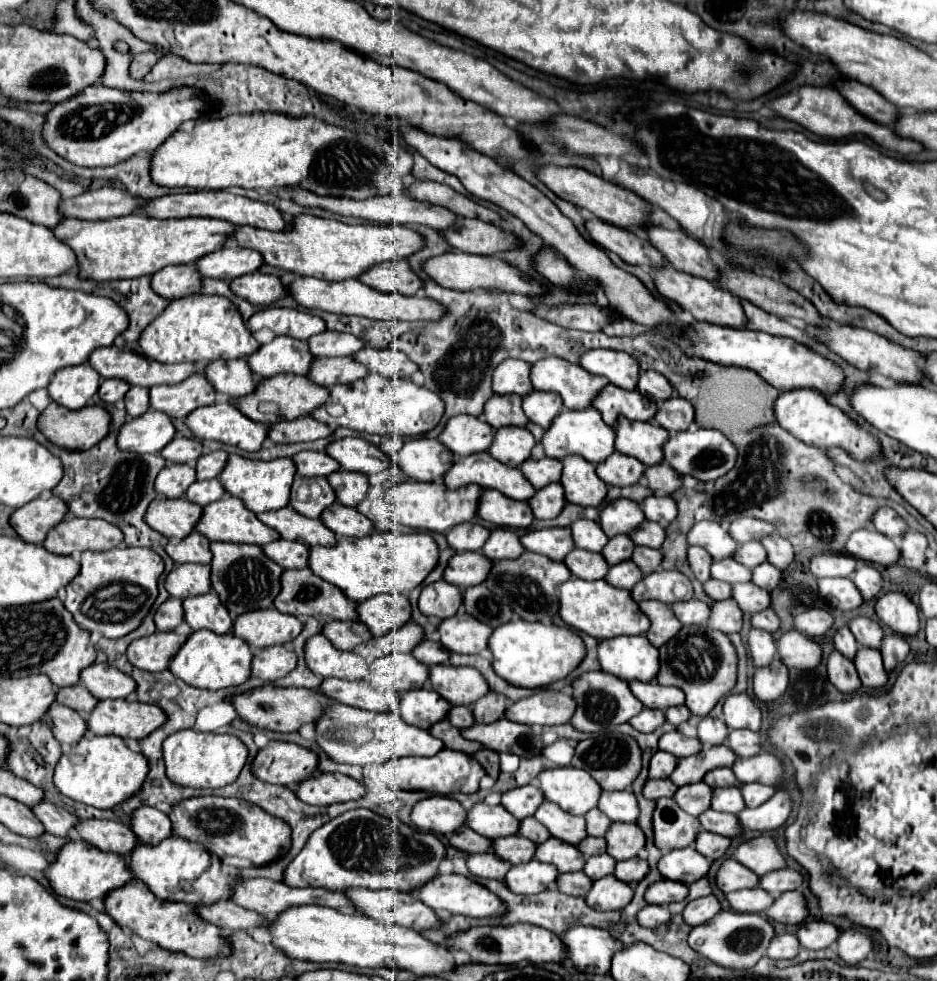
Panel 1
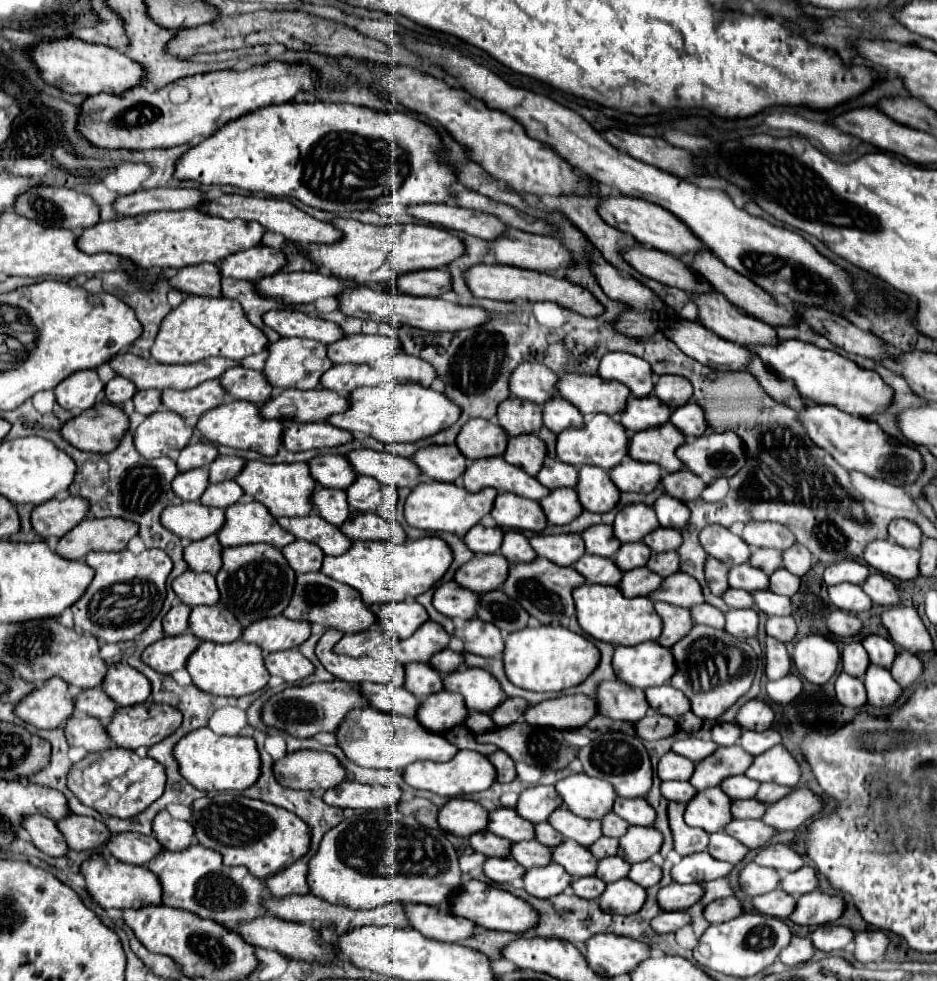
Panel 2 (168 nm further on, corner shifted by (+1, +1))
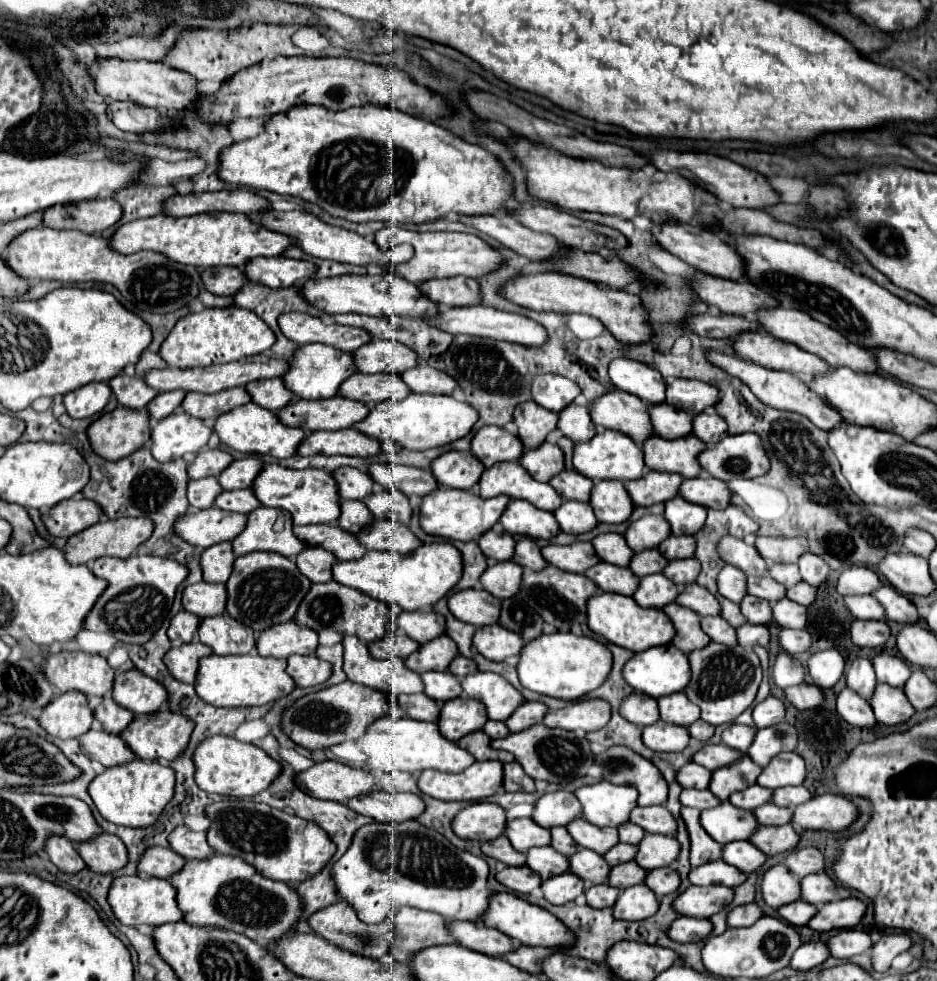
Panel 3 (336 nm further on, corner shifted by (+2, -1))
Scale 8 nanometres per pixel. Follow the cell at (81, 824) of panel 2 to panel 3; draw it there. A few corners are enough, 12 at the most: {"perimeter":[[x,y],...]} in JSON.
{"perimeter":[[107,832],[75,844],[87,868],[113,874],[127,866],[125,844]]}

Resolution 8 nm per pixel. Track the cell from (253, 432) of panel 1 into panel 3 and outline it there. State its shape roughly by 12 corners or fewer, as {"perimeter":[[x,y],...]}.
{"perimeter":[[255,402],[219,416],[215,434],[237,452],[297,454],[305,430]]}

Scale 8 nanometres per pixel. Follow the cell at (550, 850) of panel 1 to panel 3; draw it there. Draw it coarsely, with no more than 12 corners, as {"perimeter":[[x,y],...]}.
{"perimeter":[[587,848],[569,858],[571,872],[589,884],[605,884],[605,858]]}

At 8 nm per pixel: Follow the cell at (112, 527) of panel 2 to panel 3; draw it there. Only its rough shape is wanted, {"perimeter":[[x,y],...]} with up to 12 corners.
{"perimeter":[[149,518],[97,522],[71,536],[69,564],[129,558],[153,534]]}

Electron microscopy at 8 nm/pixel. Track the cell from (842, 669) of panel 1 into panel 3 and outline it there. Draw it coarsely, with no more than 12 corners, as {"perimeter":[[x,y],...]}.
{"perimeter":[[845,688],[837,712],[855,728],[877,724],[869,702]]}

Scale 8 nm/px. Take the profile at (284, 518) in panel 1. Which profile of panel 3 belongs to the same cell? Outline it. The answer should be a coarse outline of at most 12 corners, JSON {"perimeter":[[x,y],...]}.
{"perimeter":[[337,524],[295,526],[307,546],[321,546],[337,560],[367,552]]}

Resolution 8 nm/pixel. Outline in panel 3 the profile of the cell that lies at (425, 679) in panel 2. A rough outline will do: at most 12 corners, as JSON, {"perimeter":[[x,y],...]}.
{"perimeter":[[425,672],[425,694],[447,702],[463,692],[451,672]]}

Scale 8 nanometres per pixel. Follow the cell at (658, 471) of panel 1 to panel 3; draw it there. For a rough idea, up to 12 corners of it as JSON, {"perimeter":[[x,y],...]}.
{"perimeter":[[691,478],[681,496],[693,504],[725,510],[733,492],[723,480]]}

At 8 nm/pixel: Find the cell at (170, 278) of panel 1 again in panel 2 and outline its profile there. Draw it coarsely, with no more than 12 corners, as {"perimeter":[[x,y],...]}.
{"perimeter":[[216,264],[184,266],[170,286],[196,296],[220,296]]}

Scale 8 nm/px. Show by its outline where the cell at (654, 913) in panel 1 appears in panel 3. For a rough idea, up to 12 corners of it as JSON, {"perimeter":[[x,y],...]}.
{"perimeter":[[679,916],[667,930],[675,942],[699,942],[711,920]]}

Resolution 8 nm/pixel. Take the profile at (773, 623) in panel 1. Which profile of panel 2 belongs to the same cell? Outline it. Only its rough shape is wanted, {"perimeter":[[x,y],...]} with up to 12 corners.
{"perimeter":[[768,616],[766,634],[780,642],[796,636],[792,616]]}

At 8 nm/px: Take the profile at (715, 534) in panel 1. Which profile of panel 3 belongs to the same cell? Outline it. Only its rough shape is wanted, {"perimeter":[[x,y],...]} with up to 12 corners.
{"perimeter":[[725,536],[719,554],[747,576],[767,574],[755,546]]}

